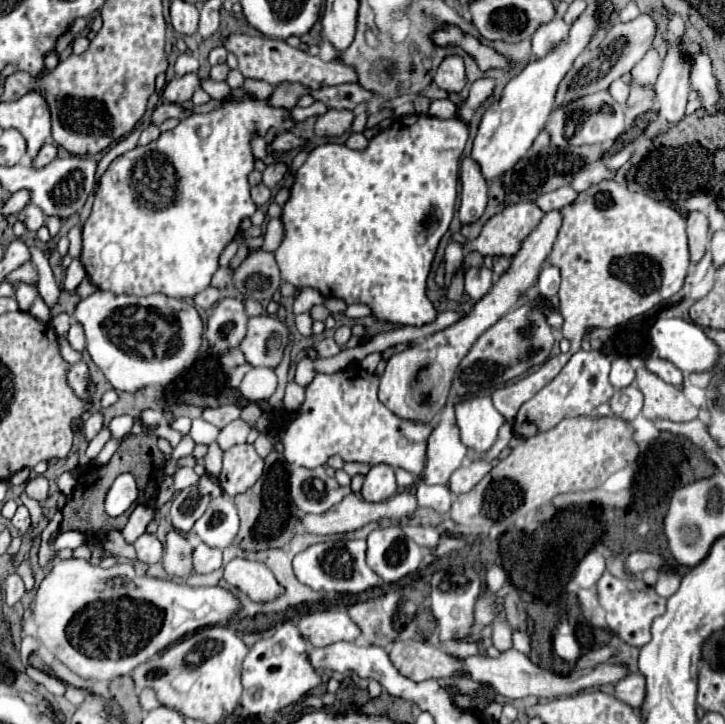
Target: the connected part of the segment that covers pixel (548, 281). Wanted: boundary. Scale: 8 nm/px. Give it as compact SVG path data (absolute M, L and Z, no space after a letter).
M545 266L539 274L539 280L537 280L537 288L539 288L539 294L547 300L551 296L557 294L559 290L559 282L561 282L561 276L559 276L559 270L555 266Z

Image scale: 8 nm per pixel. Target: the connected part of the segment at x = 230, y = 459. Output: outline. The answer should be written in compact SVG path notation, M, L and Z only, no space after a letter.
M237 444L225 450L219 486L225 494L235 498L249 490L263 474L263 458L255 452L253 444Z

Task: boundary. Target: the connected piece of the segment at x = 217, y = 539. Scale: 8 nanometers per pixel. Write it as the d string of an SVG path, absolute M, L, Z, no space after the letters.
M221 496L209 504L207 512L195 522L193 532L207 546L225 548L233 542L237 528L239 528L237 508L229 496Z

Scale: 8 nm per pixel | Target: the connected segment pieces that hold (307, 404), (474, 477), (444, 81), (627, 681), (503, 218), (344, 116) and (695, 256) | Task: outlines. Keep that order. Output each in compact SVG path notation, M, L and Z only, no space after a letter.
M353 366L351 370L335 372L335 374L317 374L313 382L307 386L305 402L297 410L297 418L289 422L283 433L281 442L283 442L283 454L287 462L293 466L317 468L317 466L323 466L333 454L339 454L345 462L365 462L369 466L387 464L393 468L399 466L421 476L421 470L425 466L425 442L431 426L397 418L391 410L387 410L385 404L379 402L377 388L379 388L379 378L375 373L369 374L359 366Z
M463 464L451 474L451 480L449 480L451 492L457 496L469 492L489 470L491 470L491 464Z
M447 56L441 62L433 82L445 92L461 92L465 88L465 84L467 84L463 60L459 56Z
M633 672L629 676L625 676L621 682L615 684L615 698L619 698L621 702L639 708L643 704L645 698L645 678L639 672Z
M535 202L507 206L483 224L481 234L471 244L463 244L463 252L467 254L469 248L473 248L473 252L483 256L513 258L521 250L523 240L539 226L543 216L545 212Z
M329 110L327 114L319 116L315 122L315 136L341 136L351 128L353 112L349 110Z
M691 212L687 216L687 236L689 236L691 264L695 266L703 258L709 242L709 222L703 212Z

